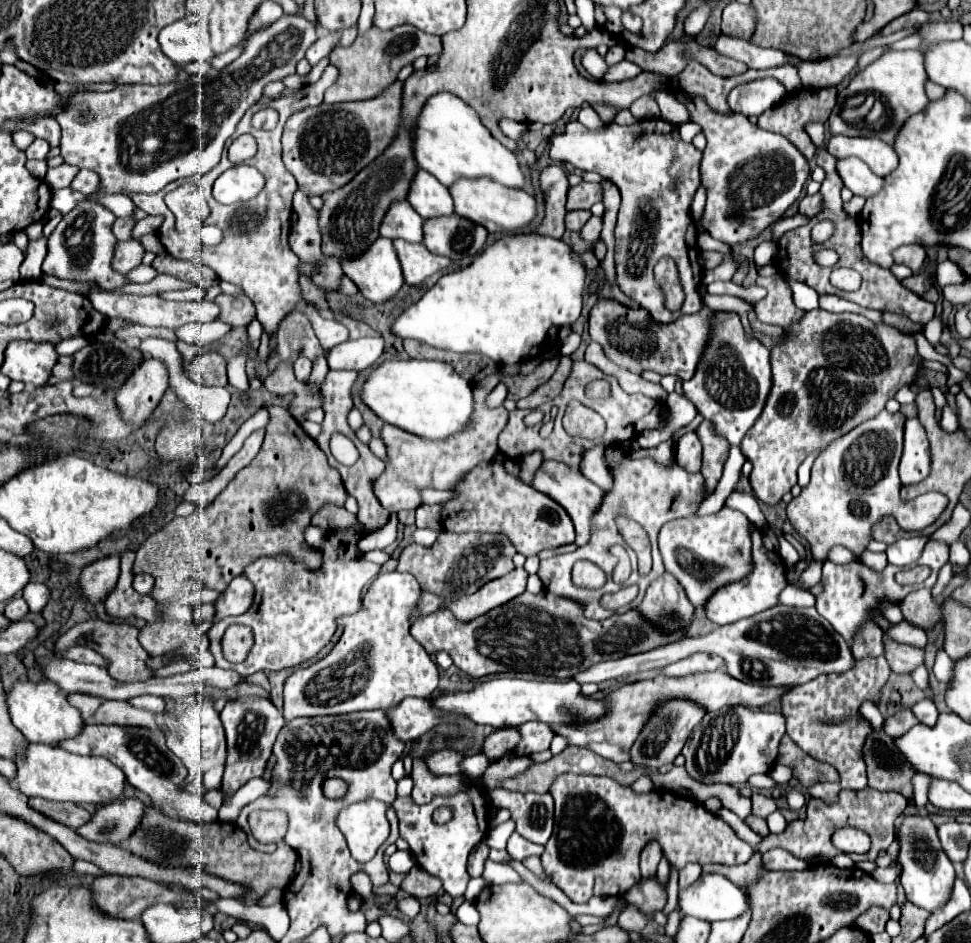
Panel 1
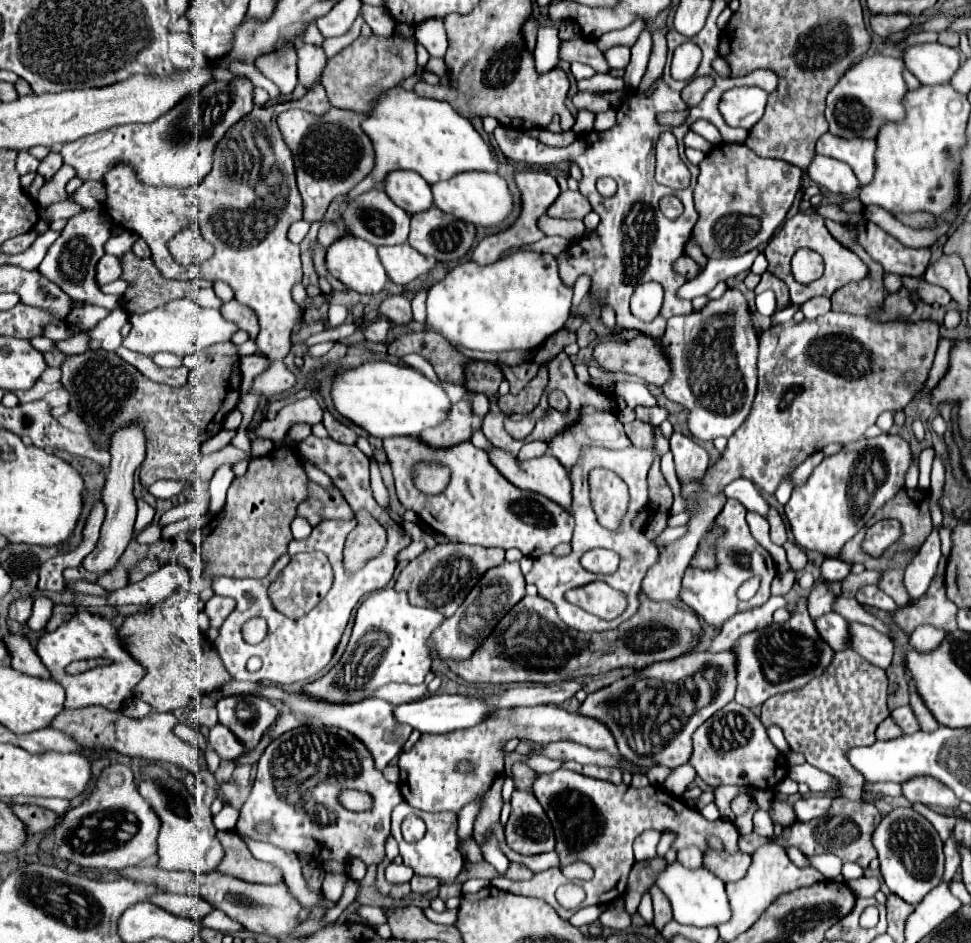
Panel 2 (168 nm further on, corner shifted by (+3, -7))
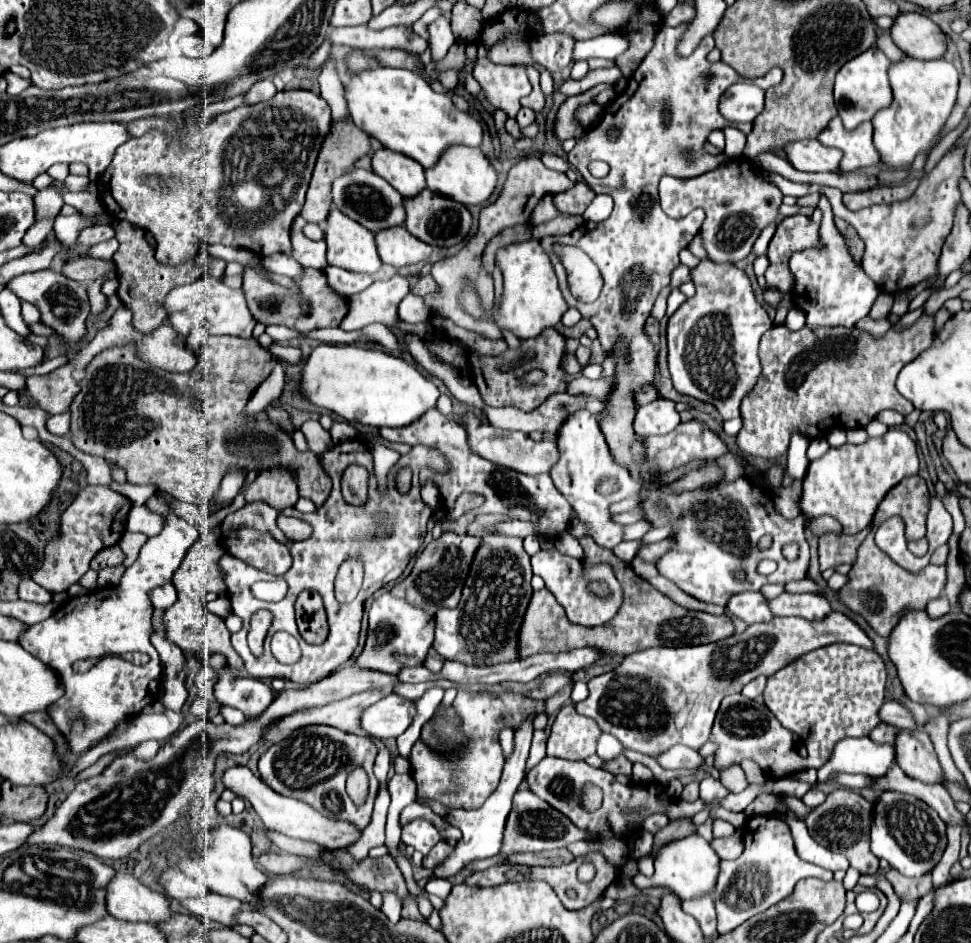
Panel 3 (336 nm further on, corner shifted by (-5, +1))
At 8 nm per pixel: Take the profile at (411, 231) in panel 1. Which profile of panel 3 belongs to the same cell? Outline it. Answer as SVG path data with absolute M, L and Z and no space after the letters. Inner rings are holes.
M350 170L348 174L340 176L336 184L332 186L332 196L336 208L340 208L348 218L356 220L364 228L378 232L394 226L402 226L406 220L406 210L404 210L404 198L398 190L394 190L386 180L382 180L378 174L368 172L368 170Z

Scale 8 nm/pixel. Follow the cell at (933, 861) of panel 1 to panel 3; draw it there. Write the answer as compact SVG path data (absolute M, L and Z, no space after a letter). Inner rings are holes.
M892 790L882 792L878 802L874 804L870 836L872 852L908 878L924 878L926 874L930 874L946 850L946 824L940 820L936 810L920 802L918 798L912 798L910 794Z

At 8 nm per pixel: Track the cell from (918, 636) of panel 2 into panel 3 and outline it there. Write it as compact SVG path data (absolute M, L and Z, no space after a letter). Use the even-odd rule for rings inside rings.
M944 596L932 600L932 602L926 606L926 614L928 614L930 618L938 618L938 616L944 616L944 614L948 614L948 612L950 612L950 604L948 604L948 600L946 600Z

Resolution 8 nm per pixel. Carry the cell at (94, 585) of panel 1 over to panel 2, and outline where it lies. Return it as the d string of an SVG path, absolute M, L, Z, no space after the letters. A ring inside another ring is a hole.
M126 426L122 430L118 430L112 438L112 446L110 446L110 454L112 454L112 464L110 464L110 472L106 476L106 484L102 488L102 502L106 504L106 518L100 530L100 540L96 544L96 548L84 558L82 566L90 572L98 572L104 574L108 570L112 570L118 562L118 558L122 556L124 548L128 546L128 542L134 536L134 522L136 522L136 500L132 496L132 476L134 470L142 464L144 460L144 434L140 432L140 426Z

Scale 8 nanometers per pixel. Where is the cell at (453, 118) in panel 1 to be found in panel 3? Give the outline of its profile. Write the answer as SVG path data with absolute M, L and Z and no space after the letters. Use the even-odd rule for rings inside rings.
M376 68L344 80L346 102L356 126L366 130L384 148L418 160L424 168L436 166L450 146L480 148L482 124L468 112L460 112L448 94L434 92L426 80L406 68Z

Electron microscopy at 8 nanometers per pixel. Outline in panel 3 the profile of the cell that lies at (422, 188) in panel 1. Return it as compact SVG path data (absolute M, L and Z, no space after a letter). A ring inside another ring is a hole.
M382 148L374 152L372 168L378 176L388 180L388 184L392 184L404 198L414 198L426 188L424 168L404 154Z

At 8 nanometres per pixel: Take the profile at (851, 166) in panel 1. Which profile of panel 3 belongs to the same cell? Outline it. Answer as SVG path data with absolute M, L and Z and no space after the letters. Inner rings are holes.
M818 140L792 142L786 148L788 160L802 172L840 172L842 154L836 148L826 148Z

